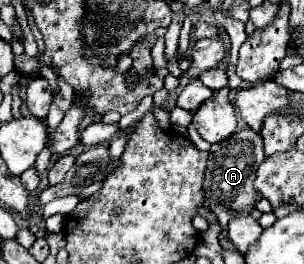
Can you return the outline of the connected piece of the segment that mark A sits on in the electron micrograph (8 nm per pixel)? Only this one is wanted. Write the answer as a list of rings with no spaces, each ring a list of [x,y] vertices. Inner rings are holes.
[[[250,128],[238,130],[230,138],[212,144],[208,168],[206,168],[206,176],[204,176],[204,196],[206,196],[208,208],[216,214],[216,218],[220,222],[224,238],[228,238],[226,224],[230,222],[230,218],[250,216],[256,202],[262,198],[262,194],[258,194],[258,190],[254,190],[254,178],[256,178],[258,166],[264,160],[266,160],[266,156],[262,150],[262,138],[260,138],[260,134],[256,134]]]

